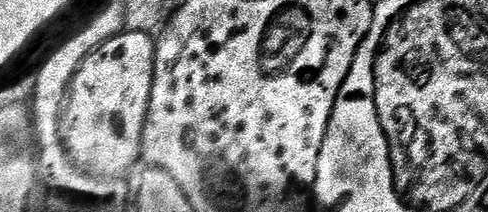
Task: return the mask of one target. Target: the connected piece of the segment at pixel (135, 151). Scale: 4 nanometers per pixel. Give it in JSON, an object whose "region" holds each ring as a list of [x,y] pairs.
{"region":[[[126,29],[91,52],[70,83],[62,108],[62,144],[75,163],[91,175],[126,177],[142,159],[142,134],[154,76],[154,45],[155,40],[149,34]]]}

